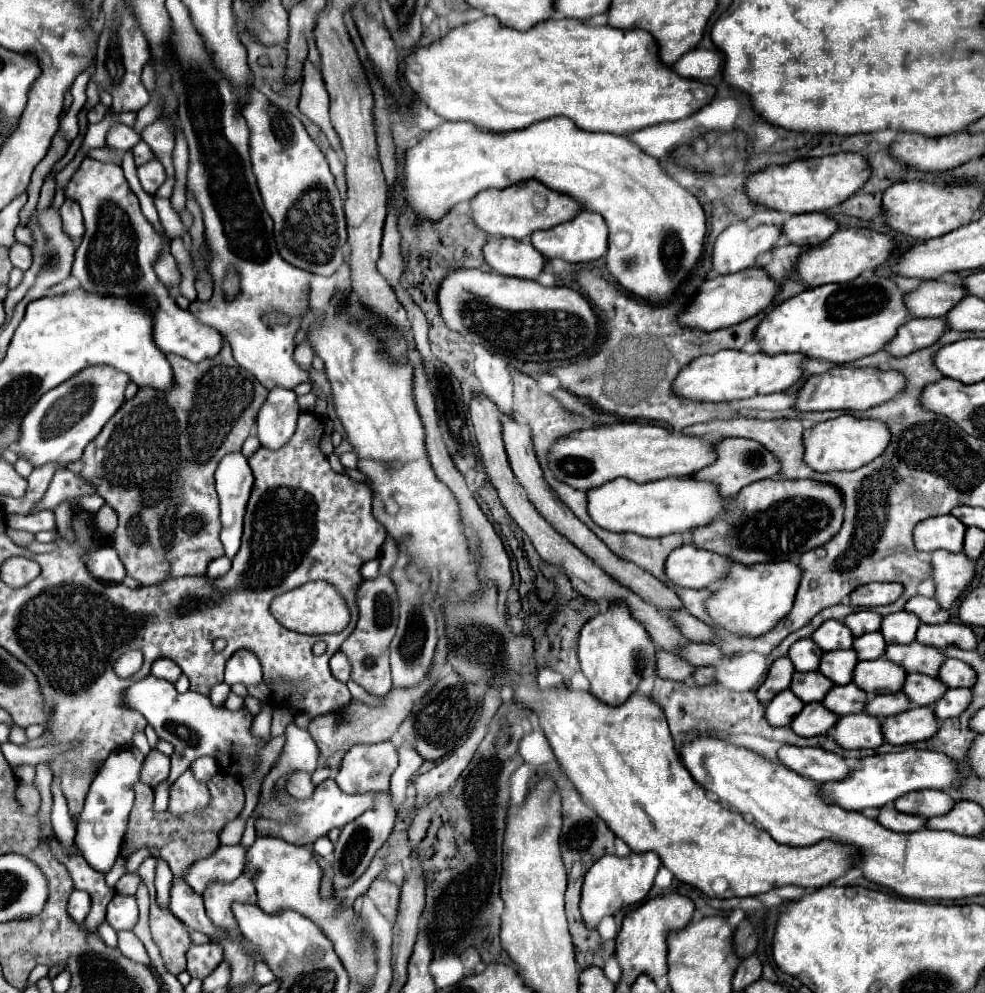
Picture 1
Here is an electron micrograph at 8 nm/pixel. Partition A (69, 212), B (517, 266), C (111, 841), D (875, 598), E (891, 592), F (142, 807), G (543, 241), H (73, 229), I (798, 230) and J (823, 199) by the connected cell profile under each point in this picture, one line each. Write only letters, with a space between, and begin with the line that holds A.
A H
B
C
D E
F
G
I
J

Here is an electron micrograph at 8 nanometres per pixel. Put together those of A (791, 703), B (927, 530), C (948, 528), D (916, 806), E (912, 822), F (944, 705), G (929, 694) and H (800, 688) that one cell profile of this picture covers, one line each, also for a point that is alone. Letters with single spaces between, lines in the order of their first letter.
A
B C
D
E
F
G
H

